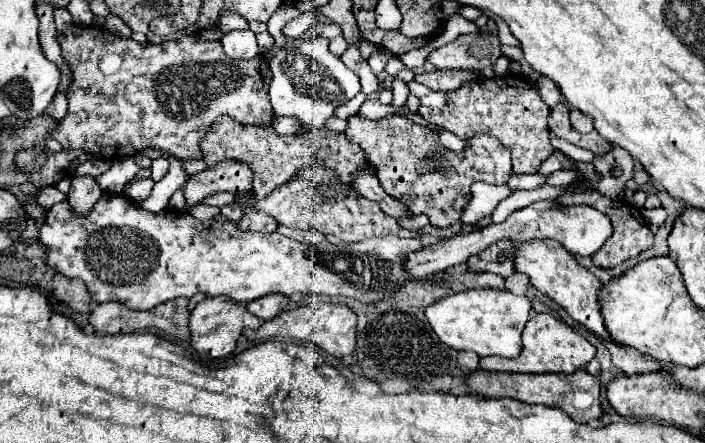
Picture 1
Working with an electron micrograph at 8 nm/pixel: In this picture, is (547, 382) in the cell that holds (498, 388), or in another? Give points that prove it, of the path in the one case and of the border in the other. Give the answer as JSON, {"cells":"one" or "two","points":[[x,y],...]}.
{"cells":"one","points":[[510,389]]}

